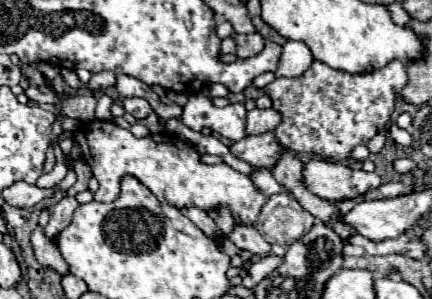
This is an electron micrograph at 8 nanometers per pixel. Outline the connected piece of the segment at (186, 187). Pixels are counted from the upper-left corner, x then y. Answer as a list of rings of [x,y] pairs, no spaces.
[[[93,120],[87,124],[87,134],[85,124],[75,132],[75,140],[83,148],[83,160],[91,166],[93,176],[99,180],[99,190],[95,192],[97,202],[113,202],[117,198],[119,182],[125,174],[139,178],[161,202],[167,200],[179,210],[187,206],[197,206],[203,210],[229,206],[237,222],[255,222],[261,206],[267,202],[267,198],[257,192],[249,176],[239,174],[223,162],[215,166],[203,164],[199,152],[177,136],[173,136],[173,140],[161,140],[157,136],[135,138],[129,130],[117,126],[115,122]]]

